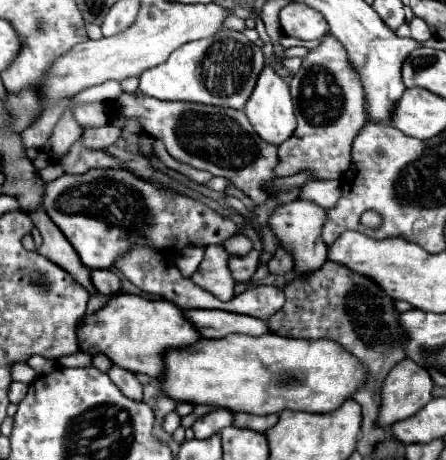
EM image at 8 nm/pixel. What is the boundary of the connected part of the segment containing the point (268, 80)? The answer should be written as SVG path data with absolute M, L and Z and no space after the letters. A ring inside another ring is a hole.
M265 66L261 70L261 74L257 78L257 84L255 84L255 90L249 96L243 112L247 114L255 132L263 140L267 140L275 146L285 142L295 130L295 114L293 114L293 100L291 100L291 94L289 94L289 86L285 84L285 80L271 66Z

